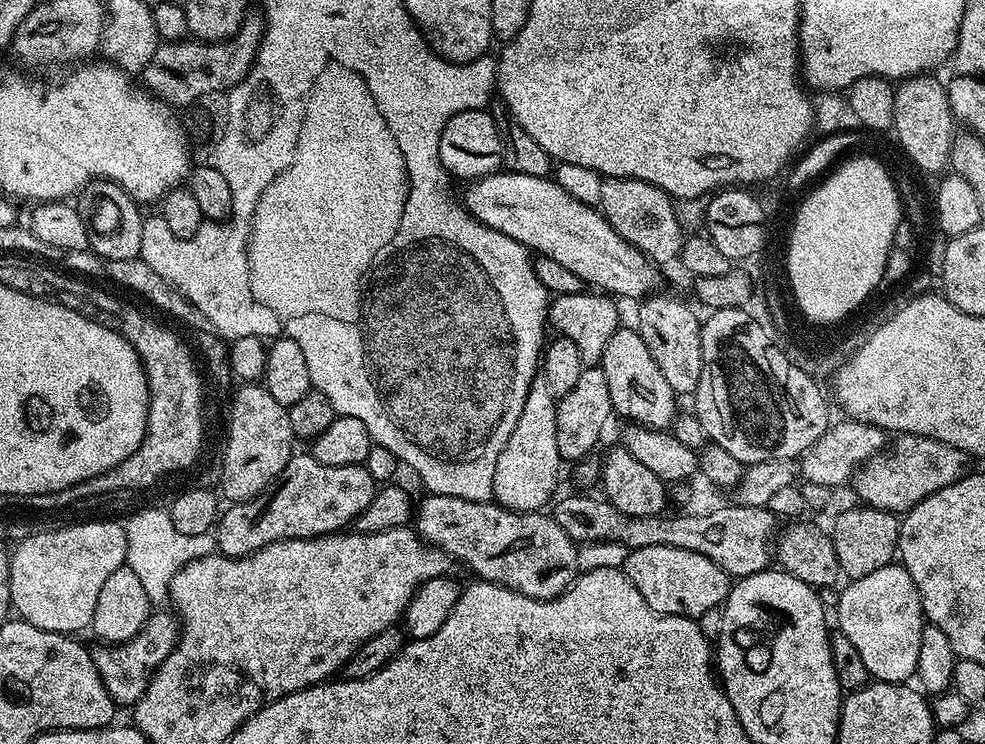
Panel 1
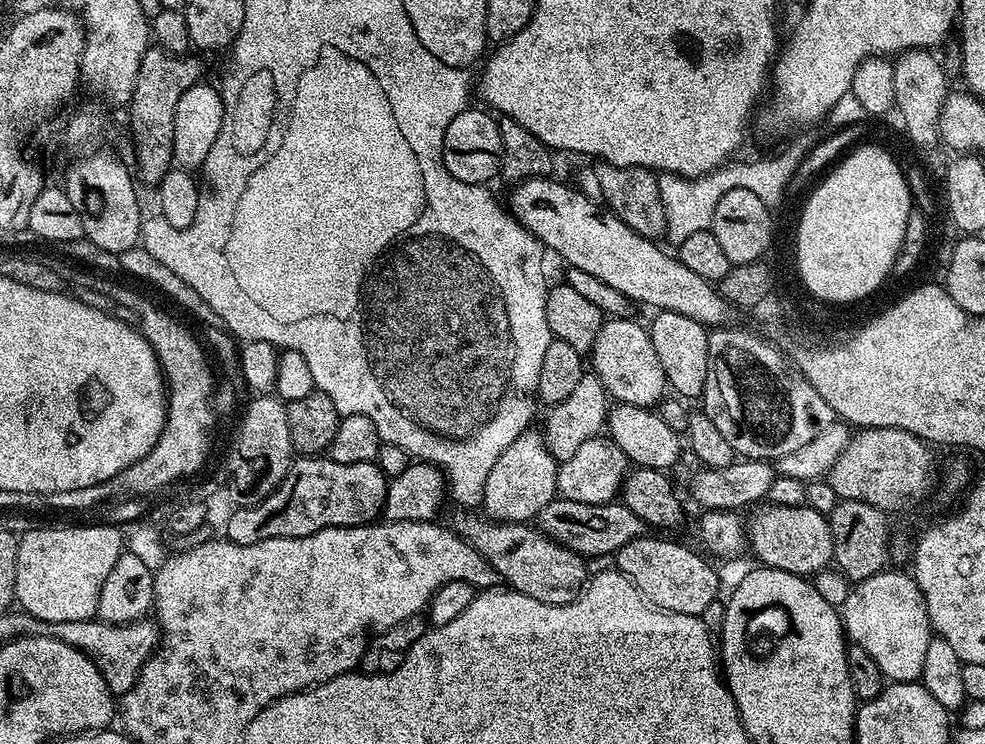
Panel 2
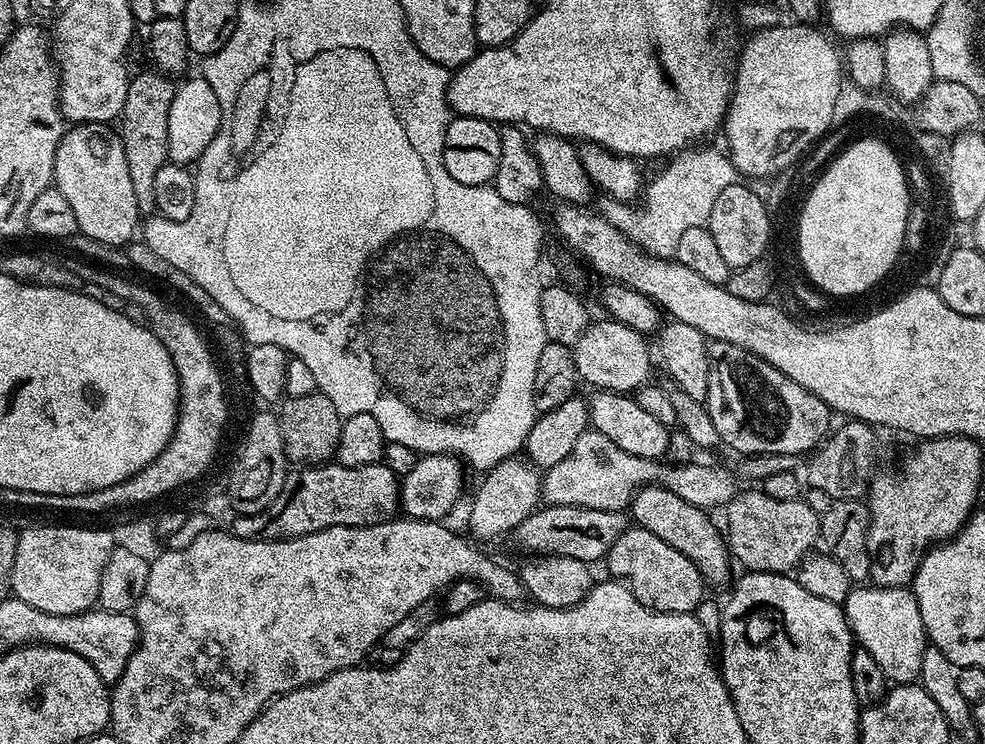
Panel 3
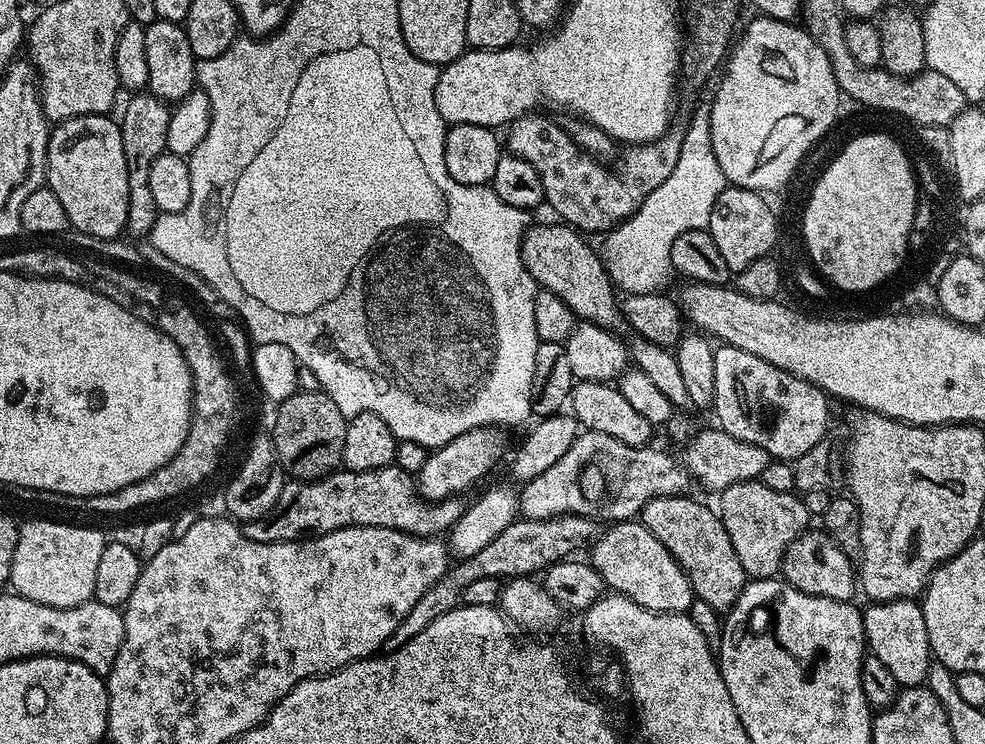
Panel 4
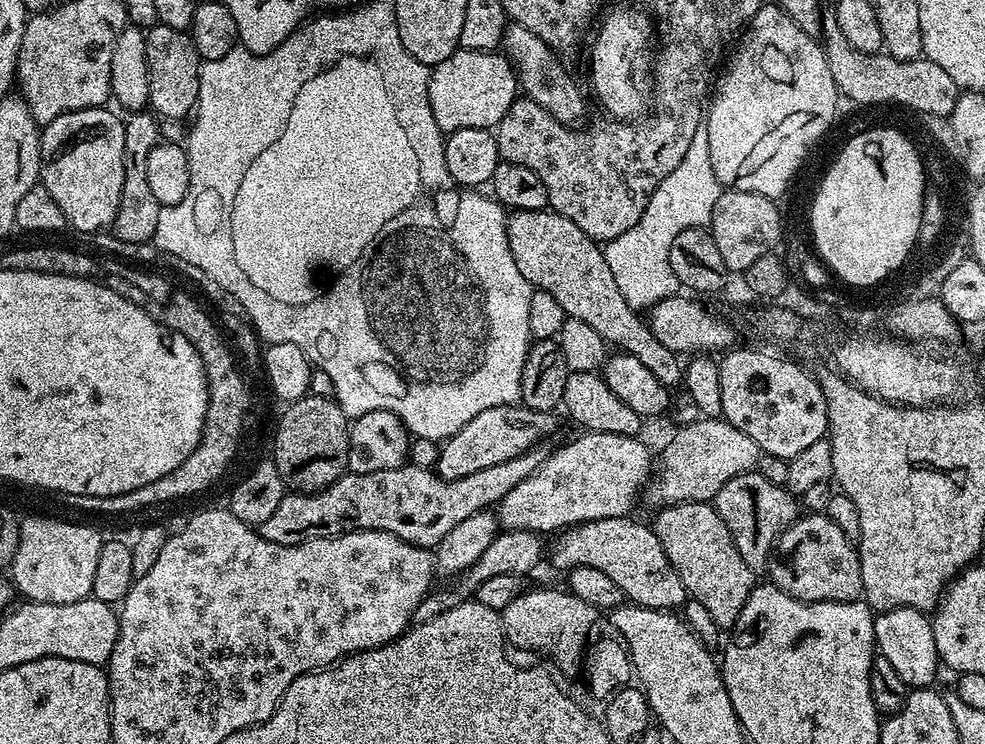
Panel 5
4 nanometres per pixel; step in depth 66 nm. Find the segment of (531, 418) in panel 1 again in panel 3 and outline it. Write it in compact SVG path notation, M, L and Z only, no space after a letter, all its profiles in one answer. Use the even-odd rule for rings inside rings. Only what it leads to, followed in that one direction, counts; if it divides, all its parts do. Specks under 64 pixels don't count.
M509 458L495 464L483 473L481 480L484 481L477 486L472 496L472 509L468 512L467 531L477 541L496 540L507 532L508 535L515 533L516 527L541 503L542 476L527 459Z

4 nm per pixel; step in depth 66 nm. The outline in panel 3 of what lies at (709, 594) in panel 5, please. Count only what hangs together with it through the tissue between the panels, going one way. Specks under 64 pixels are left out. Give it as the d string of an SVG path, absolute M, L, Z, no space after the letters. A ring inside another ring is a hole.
M648 484L639 488L632 497L630 516L639 527L662 538L666 546L674 546L674 550L686 554L686 558L690 558L690 562L698 566L709 585L727 582L728 575L734 569L734 560L729 553L725 533L716 529L715 522L708 517L711 515L705 509L690 506L686 498L678 498L678 494L666 490L663 484Z

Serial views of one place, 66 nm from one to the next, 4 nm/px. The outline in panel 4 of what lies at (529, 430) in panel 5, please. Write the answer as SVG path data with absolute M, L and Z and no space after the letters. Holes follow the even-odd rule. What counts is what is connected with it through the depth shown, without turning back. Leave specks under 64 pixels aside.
M475 428L450 442L441 448L433 448L426 458L426 466L422 466L420 472L415 473L416 487L425 500L450 500L459 497L460 492L472 488L496 463L504 452L504 440L496 430L481 430Z

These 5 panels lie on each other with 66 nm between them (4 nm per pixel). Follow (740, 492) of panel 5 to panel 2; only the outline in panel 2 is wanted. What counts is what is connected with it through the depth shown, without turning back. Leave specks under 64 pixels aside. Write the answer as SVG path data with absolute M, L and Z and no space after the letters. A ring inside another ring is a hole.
M761 503L746 520L746 544L766 568L786 570L795 576L815 577L833 563L832 539L827 515L807 506L778 506Z

